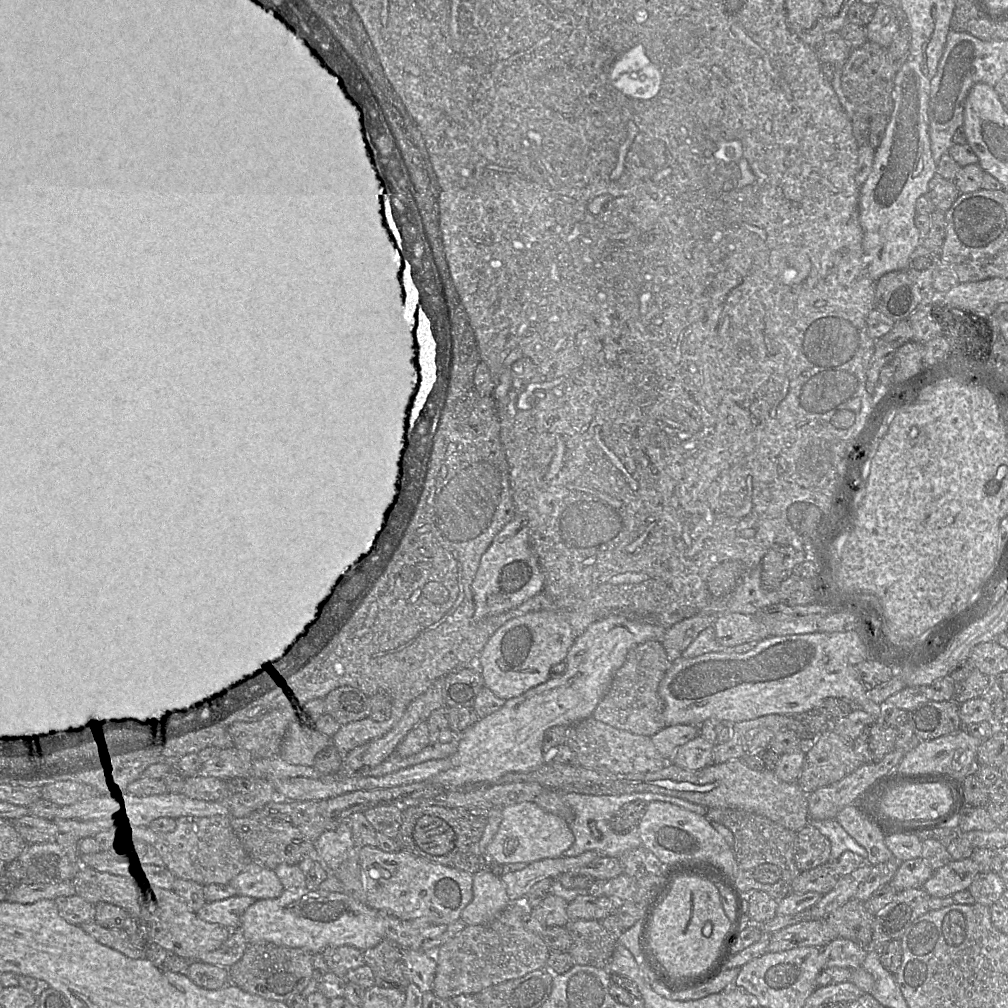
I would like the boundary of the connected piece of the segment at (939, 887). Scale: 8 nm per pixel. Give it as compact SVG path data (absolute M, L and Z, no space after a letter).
M972 858L952 860L936 870L922 888L931 898L949 897L968 889L979 873L978 865Z

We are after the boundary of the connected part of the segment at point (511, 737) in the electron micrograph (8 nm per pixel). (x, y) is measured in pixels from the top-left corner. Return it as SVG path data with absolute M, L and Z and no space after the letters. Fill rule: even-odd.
M617 614L592 622L583 633L577 635L570 647L563 673L552 675L546 682L506 700L499 710L479 719L459 734L458 749L449 758L451 767L425 782L445 789L458 789L475 783L494 784L506 773L538 768L549 760L549 753L544 753L542 749L545 732L554 726L570 727L591 717L608 692L629 650L649 640L662 642L666 631L661 625Z

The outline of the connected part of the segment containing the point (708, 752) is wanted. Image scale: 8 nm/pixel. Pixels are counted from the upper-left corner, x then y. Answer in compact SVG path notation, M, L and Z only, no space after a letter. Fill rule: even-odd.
M697 735L694 739L677 747L668 759L669 762L689 770L697 770L713 763L713 747L711 743Z

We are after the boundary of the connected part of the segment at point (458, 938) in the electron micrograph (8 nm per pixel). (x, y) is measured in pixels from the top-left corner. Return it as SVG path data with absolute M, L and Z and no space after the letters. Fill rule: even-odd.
M528 899L512 902L486 924L466 926L460 933L440 946L434 953L436 973L432 992L441 999L461 994L476 994L502 982L521 978L546 967L550 952L542 937L526 929L525 915L529 915Z

